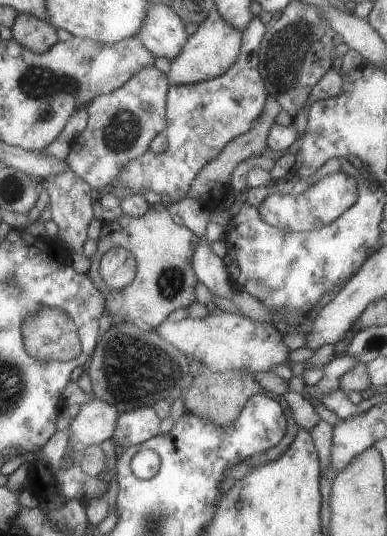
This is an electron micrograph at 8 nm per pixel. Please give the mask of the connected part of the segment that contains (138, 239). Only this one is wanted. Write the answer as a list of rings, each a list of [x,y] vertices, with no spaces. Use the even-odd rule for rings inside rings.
[[[161,203],[149,204],[147,211],[140,216],[128,216],[123,214],[117,220],[101,221],[100,234],[96,239],[96,250],[90,259],[90,268],[87,275],[97,286],[97,289],[104,293],[104,309],[109,316],[120,318],[121,320],[131,320],[141,326],[157,328],[169,313],[177,308],[186,308],[194,300],[193,290],[196,288],[198,281],[192,268],[192,255],[198,244],[199,237],[193,234],[185,226],[175,224],[171,216]],[[121,246],[133,255],[136,269],[131,283],[122,287],[120,290],[110,290],[100,276],[100,259],[102,255],[111,247]]]

